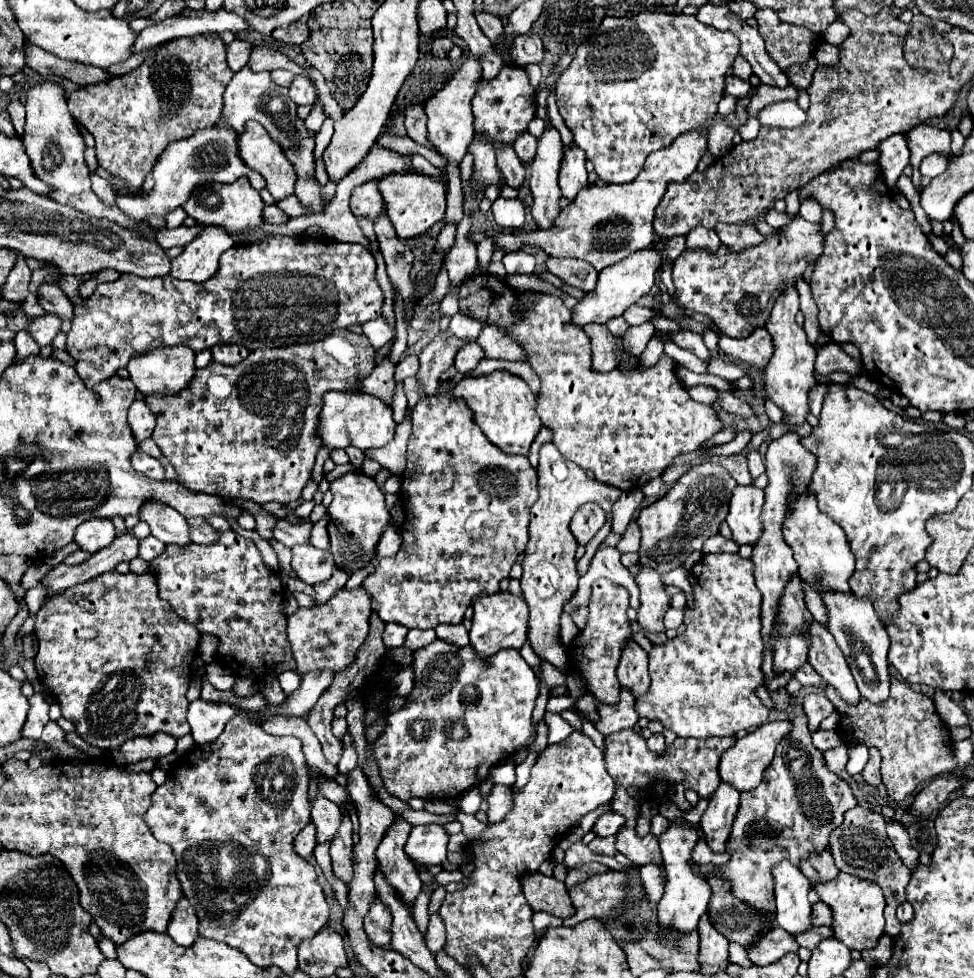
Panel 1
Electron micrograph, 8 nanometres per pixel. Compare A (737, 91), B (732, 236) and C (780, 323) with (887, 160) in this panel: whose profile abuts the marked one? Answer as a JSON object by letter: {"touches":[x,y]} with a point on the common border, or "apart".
{"A":"apart","B":"apart","C":"apart"}

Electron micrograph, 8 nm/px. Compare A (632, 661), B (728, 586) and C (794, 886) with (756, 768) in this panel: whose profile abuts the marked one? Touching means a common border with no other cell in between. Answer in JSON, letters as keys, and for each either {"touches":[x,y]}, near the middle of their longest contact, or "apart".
{"A":"apart","B":{"touches":[757,726]},"C":"apart"}

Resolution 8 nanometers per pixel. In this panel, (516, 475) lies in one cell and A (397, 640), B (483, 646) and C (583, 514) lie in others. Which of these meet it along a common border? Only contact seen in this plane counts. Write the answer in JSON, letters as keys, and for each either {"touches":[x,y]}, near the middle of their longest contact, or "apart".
{"A":{"touches":[398,623]},"B":{"touches":[482,594]},"C":"apart"}

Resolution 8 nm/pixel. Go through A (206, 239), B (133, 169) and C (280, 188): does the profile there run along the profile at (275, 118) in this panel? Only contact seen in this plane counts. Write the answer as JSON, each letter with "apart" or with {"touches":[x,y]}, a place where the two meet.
{"A":"apart","B":{"touches":[222,96]},"C":{"touches":[278,146]}}

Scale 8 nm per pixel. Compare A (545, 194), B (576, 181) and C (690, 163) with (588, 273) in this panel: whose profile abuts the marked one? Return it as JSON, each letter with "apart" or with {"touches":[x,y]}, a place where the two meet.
{"A":"apart","B":"apart","C":{"touches":[577,259]}}

